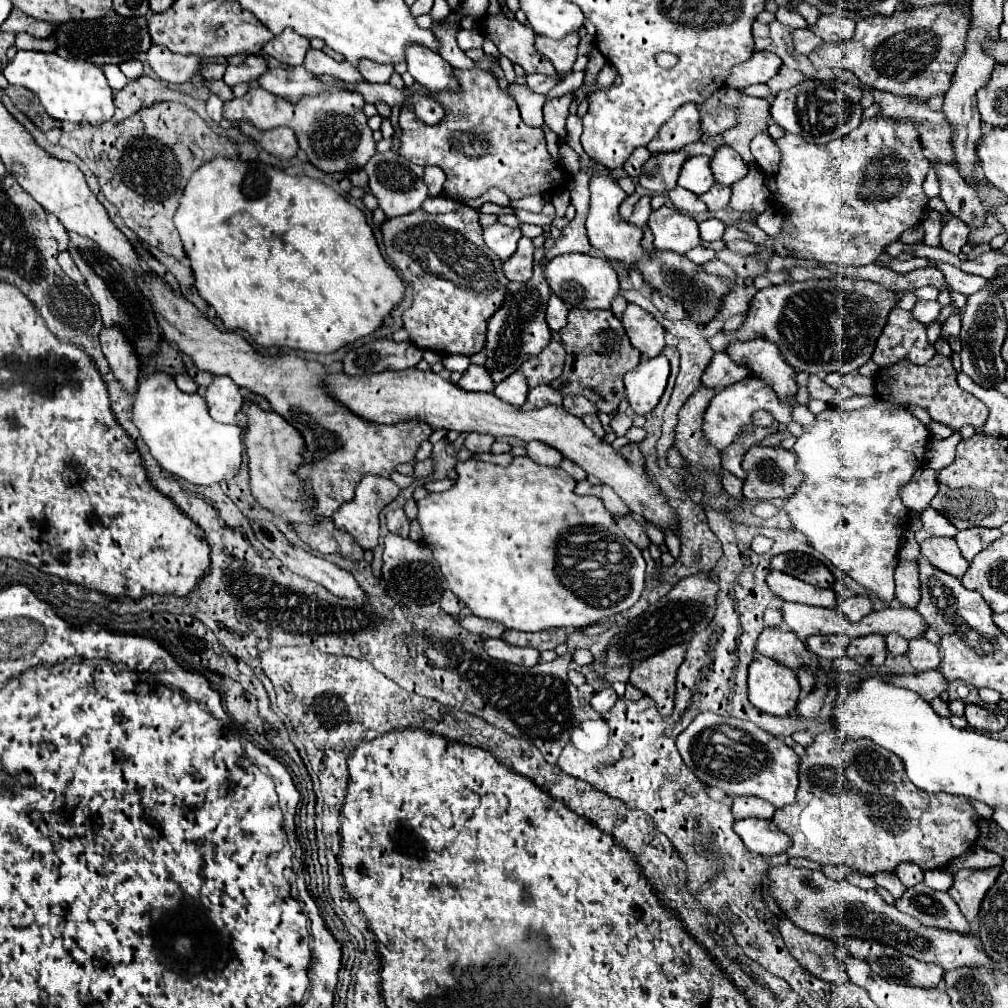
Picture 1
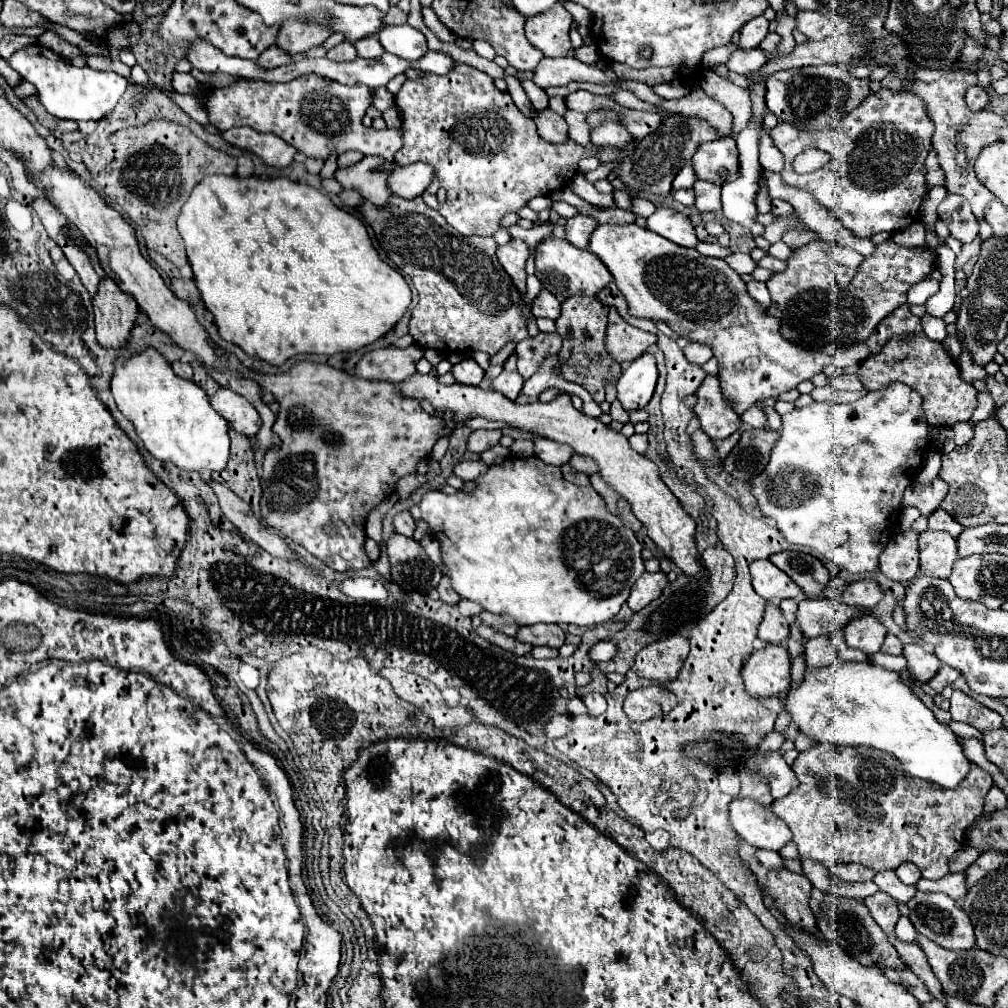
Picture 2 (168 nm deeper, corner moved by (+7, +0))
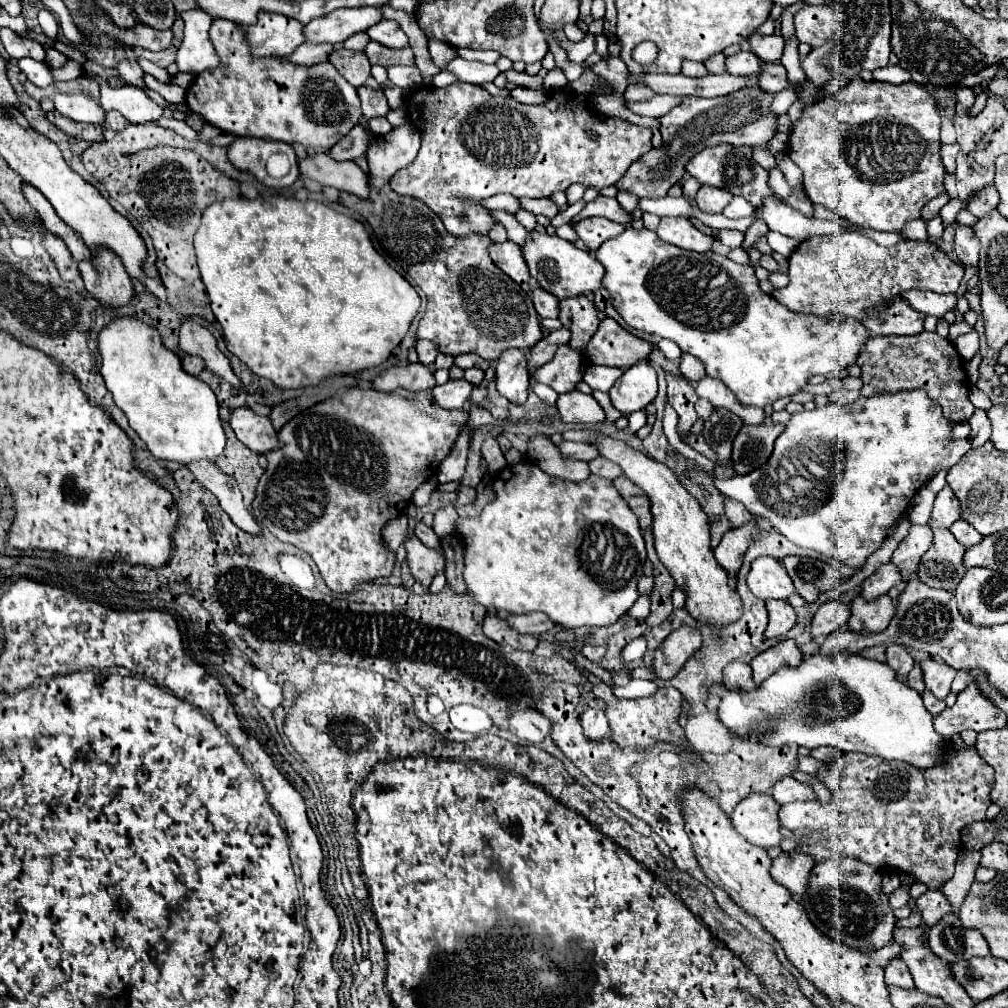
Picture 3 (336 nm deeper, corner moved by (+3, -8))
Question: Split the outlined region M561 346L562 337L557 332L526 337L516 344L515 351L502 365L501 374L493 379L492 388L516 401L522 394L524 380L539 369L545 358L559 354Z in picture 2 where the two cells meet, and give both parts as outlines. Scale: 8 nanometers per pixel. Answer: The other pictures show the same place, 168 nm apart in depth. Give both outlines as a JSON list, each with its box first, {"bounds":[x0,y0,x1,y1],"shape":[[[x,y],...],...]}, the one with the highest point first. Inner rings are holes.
[{"bounds":[516,332,562,380],"shape":[[[540,332],[537,336],[526,337],[516,344],[516,365],[523,380],[529,379],[545,358],[559,354],[561,346],[562,337],[557,332]]]},{"bounds":[492,352,524,401],"shape":[[[513,352],[502,365],[501,374],[493,379],[492,384],[492,388],[495,391],[502,393],[511,401],[516,401],[518,396],[522,394],[524,384],[523,377],[517,370],[517,358],[518,356]]]}]

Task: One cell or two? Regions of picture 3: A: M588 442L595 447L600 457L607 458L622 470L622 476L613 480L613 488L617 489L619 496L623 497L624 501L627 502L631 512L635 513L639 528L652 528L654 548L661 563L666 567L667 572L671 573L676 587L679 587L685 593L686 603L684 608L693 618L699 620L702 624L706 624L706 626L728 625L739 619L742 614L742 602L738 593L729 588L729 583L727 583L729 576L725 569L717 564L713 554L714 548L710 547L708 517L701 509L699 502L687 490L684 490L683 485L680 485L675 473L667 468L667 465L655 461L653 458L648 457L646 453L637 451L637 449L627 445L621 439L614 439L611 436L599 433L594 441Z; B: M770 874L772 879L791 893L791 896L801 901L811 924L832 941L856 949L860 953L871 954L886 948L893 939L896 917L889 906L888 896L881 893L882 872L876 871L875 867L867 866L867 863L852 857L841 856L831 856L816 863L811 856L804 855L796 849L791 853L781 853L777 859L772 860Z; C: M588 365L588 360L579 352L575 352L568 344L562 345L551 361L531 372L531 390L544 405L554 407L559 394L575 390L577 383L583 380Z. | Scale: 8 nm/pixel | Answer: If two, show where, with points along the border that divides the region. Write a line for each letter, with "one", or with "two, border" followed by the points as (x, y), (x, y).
A: two, border (622, 476), (625, 476), (638, 486), (648, 499), (652, 527)
B: two, border (816, 863), (810, 871), (810, 878), (804, 897), (800, 900)
C: two, border (531, 385), (533, 383), (548, 384), (558, 394)

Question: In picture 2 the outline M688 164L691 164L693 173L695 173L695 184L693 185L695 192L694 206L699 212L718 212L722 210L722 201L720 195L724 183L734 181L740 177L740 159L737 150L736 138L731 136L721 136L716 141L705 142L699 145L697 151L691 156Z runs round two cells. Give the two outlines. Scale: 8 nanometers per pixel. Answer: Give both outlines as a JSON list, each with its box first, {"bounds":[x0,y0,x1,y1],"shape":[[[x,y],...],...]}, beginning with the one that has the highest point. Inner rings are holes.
[{"bounds":[688,136,740,186],"shape":[[[721,136],[716,141],[699,145],[688,164],[691,164],[696,180],[715,183],[719,186],[734,181],[740,177],[736,138]]]},{"bounds":[692,180,722,213],"shape":[[[695,180],[692,189],[695,192],[694,206],[697,207],[699,212],[708,213],[722,210],[722,201],[720,199],[722,186],[703,180]]]}]

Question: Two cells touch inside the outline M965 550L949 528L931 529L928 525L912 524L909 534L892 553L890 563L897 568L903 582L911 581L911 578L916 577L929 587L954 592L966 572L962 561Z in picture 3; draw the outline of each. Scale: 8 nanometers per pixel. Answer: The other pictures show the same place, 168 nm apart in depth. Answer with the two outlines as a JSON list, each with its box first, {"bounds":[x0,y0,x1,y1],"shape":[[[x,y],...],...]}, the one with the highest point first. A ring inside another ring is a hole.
[{"bounds":[890,524,933,582],"shape":[[[912,524],[909,534],[899,543],[892,553],[890,563],[897,568],[903,582],[916,576],[921,557],[931,548],[933,532],[928,525]]]},{"bounds":[915,528,966,592],"shape":[[[935,528],[932,529],[932,532],[933,543],[925,555],[921,557],[915,577],[929,587],[954,592],[966,572],[962,561],[966,549],[963,545],[959,544],[953,533],[949,531],[949,528]]]}]

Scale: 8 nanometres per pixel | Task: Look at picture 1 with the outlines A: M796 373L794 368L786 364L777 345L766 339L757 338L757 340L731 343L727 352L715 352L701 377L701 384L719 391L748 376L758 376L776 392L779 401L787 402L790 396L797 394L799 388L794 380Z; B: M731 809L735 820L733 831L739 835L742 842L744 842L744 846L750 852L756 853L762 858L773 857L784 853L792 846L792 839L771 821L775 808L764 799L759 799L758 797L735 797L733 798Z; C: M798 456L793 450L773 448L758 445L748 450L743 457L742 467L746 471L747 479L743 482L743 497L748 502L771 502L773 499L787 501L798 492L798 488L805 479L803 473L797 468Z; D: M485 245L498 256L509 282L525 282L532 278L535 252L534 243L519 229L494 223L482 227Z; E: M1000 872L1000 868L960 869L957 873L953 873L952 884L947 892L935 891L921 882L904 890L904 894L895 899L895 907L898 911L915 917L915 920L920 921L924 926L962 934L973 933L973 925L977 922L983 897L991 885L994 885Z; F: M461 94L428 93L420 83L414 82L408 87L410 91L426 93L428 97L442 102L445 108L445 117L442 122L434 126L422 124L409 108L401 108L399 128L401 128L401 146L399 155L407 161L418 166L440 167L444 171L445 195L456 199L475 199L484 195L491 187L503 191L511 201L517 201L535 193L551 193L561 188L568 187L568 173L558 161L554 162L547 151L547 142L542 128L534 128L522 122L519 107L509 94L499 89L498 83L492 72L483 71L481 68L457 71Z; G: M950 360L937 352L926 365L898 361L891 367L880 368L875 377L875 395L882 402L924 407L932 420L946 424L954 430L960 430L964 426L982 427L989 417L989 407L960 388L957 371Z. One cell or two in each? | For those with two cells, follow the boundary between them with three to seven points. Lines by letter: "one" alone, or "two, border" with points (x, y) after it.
A: two, border (727, 351), (727, 354), (732, 359), (740, 364), (744, 364), (752, 374)
B: two, border (770, 820), (768, 818), (747, 816), (735, 821)
C: one
D: two, border (522, 235), (516, 243), (515, 251), (503, 264)
E: two, border (946, 892), (963, 917), (972, 925)
F: one
G: one

